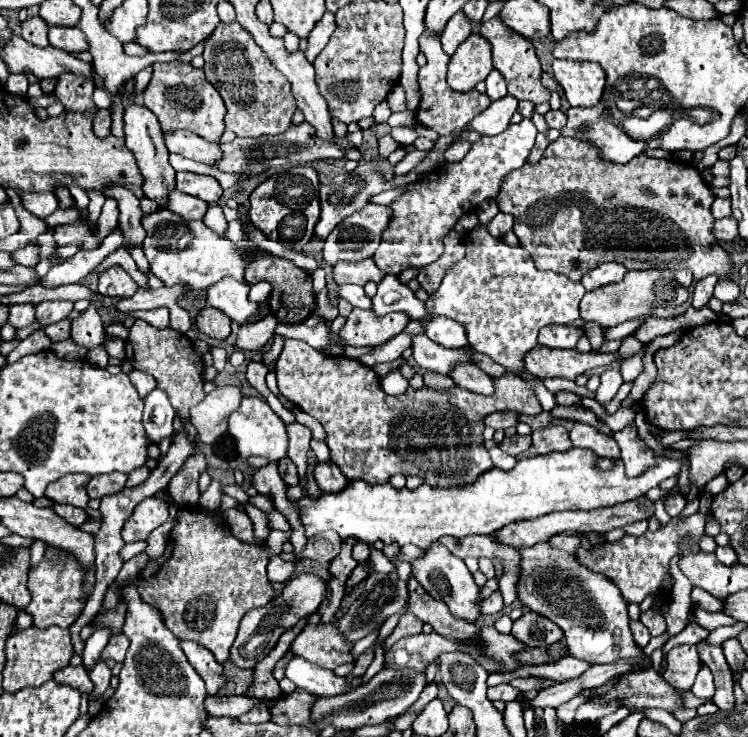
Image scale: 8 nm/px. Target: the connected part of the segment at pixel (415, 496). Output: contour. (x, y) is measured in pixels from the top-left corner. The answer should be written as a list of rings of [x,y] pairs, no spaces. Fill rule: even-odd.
[[[585,448],[529,456],[519,460],[519,464],[507,472],[491,468],[473,484],[453,490],[429,484],[421,484],[417,490],[397,490],[389,482],[371,486],[361,480],[351,480],[341,492],[321,492],[319,498],[301,496],[297,506],[307,538],[317,532],[335,530],[341,538],[355,538],[365,544],[381,540],[383,544],[395,542],[399,546],[415,544],[425,550],[441,536],[465,538],[471,534],[491,534],[501,530],[505,524],[533,520],[549,512],[561,512],[567,508],[593,510],[629,502],[643,496],[649,488],[659,486],[669,476],[679,474],[683,466],[683,460],[657,456],[655,468],[647,470],[639,478],[627,478],[621,460],[617,460],[611,470],[599,470],[595,462],[597,456]]]

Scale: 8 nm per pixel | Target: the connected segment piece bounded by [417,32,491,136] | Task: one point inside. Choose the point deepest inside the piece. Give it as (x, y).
(441, 109)

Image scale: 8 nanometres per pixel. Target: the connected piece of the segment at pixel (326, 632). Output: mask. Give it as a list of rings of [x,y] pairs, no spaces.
[[[333,622],[329,624],[307,624],[301,634],[293,640],[291,652],[301,656],[321,668],[337,668],[339,664],[353,664],[355,656],[351,654],[349,640],[337,632]]]

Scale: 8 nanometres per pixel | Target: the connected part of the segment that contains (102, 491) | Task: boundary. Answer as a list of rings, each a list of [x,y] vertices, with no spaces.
[[[121,472],[93,476],[87,484],[87,494],[89,494],[89,498],[111,496],[111,494],[121,492],[125,488],[125,482],[127,482],[127,474],[121,474]]]

